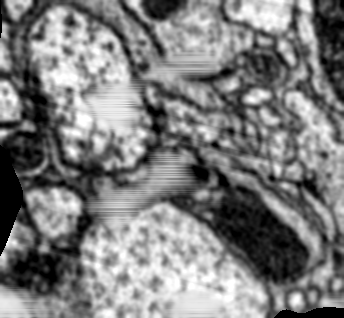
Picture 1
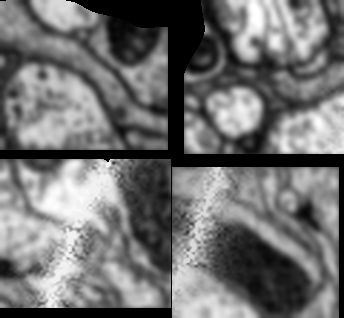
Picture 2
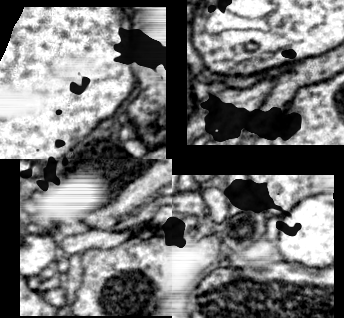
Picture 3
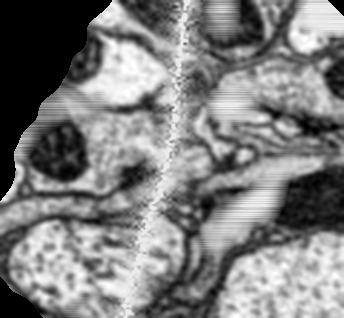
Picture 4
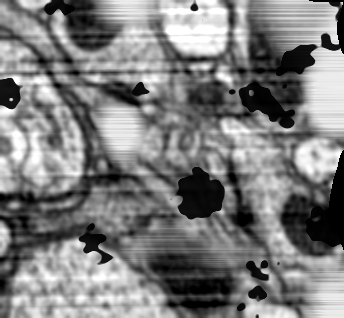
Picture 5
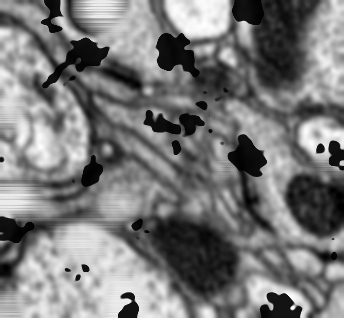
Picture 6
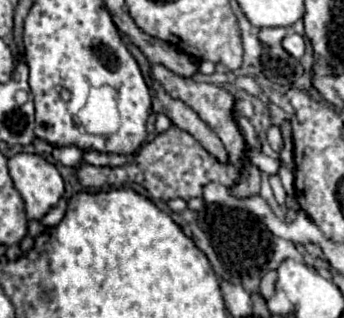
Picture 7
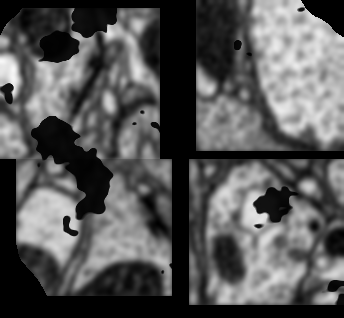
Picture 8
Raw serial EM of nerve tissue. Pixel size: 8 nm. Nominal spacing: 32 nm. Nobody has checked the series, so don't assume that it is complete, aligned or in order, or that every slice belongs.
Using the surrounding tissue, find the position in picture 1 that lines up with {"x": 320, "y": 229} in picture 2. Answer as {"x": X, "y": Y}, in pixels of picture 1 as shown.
{"x": 324, "y": 201}

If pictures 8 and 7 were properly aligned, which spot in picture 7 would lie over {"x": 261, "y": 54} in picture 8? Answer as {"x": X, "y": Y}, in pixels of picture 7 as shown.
{"x": 183, "y": 249}

